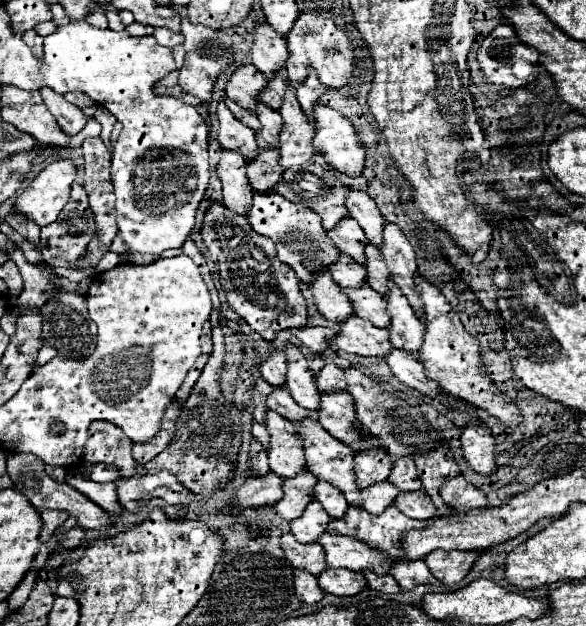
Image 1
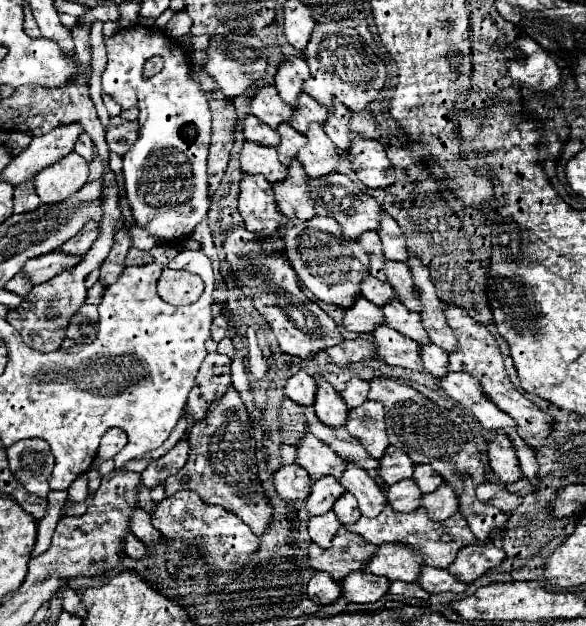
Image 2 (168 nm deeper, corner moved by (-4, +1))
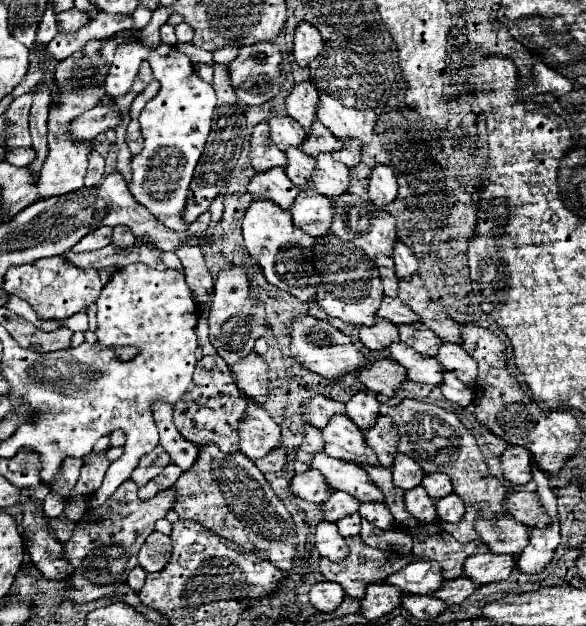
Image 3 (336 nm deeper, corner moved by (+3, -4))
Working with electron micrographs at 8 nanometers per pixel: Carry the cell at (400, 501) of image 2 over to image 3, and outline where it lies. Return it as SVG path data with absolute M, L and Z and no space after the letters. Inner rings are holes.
M421 485L415 489L409 489L405 493L405 507L415 519L419 519L423 523L439 521L439 515L435 511L435 501L427 495L427 491Z

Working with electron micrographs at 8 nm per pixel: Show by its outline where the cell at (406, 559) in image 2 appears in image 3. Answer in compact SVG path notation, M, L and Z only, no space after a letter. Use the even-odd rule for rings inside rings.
M427 561L427 575L421 581L407 581L405 573L399 571L395 573L395 577L391 577L391 581L387 581L399 589L403 589L405 593L411 595L433 595L441 585L443 585L443 577L441 577L441 565L435 561Z

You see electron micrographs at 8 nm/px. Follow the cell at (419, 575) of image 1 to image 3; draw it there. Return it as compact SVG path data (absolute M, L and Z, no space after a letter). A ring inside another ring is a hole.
M459 577L459 579L447 581L447 589L439 589L439 593L433 593L433 595L435 595L437 599L453 605L453 603L465 601L477 587L479 587L479 583L471 581L469 577Z

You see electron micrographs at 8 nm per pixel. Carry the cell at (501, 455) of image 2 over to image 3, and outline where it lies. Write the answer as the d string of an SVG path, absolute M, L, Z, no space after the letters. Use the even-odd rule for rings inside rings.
M507 447L507 451L501 457L501 467L503 467L505 479L511 481L515 487L527 485L533 473L531 451L525 447Z

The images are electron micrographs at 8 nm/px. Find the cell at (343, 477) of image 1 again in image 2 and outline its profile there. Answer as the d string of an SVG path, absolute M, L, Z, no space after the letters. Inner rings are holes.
M346 460L342 478L338 482L346 488L346 492L356 496L362 516L374 518L384 510L384 506L386 506L384 490L374 482L374 478L368 476L368 472L364 468L358 466L358 462Z

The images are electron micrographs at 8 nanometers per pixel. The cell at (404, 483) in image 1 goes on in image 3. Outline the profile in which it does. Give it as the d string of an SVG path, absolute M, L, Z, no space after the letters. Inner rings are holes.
M433 473L433 475L425 475L423 483L425 491L429 493L431 499L439 499L439 497L447 497L453 493L453 483L445 473Z

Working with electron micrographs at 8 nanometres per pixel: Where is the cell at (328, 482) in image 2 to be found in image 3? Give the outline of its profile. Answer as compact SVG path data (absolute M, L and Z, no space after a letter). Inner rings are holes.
M335 491L329 497L329 501L323 503L323 513L325 513L327 521L339 521L341 517L357 513L359 507L361 507L361 503L355 497L351 497L345 491Z

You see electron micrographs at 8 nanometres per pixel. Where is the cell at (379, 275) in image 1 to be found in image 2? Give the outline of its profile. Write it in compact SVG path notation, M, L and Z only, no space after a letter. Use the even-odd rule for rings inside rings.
M386 260L384 264L386 280L394 288L396 298L412 312L420 312L422 306L418 304L418 296L414 296L414 284L410 276L410 268L406 262L396 262L396 260Z

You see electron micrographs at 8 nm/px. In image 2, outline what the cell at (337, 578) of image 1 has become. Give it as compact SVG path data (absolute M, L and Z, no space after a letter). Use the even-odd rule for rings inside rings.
M352 572L350 576L346 576L344 580L340 580L340 590L342 590L342 598L346 598L348 602L376 602L382 594L388 592L390 580L386 580L386 576L374 576L368 572Z

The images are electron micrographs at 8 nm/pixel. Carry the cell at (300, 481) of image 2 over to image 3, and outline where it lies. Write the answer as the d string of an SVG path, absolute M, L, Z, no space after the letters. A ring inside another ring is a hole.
M315 469L301 473L301 475L295 475L291 479L291 489L297 497L301 497L305 501L313 501L313 503L327 501L331 497L331 493L335 491L333 487L329 487L325 483L325 477Z

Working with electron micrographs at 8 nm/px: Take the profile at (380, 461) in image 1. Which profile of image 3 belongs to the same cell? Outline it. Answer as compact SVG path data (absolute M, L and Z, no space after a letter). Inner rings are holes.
M399 453L399 457L395 457L395 465L393 465L393 483L405 491L419 487L421 479L425 477L425 471L411 459L405 457L403 453Z

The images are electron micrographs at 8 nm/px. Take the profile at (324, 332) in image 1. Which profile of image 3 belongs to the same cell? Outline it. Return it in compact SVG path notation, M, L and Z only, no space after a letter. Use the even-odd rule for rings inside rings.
M381 359L371 363L371 369L365 369L363 373L357 373L357 379L375 393L383 393L387 397L393 397L393 393L407 381L407 373L403 367L391 359Z

